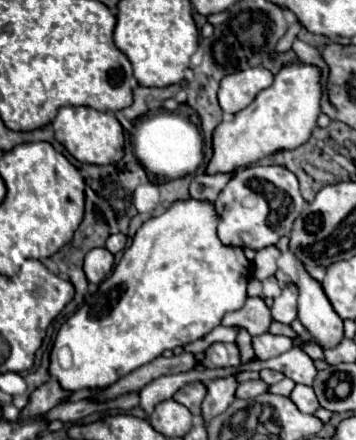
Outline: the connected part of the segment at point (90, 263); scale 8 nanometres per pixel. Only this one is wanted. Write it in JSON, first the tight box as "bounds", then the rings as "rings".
{"bounds":[84,247,114,285],"rings":[[[100,247],[100,249],[92,249],[86,259],[84,259],[84,273],[86,273],[86,279],[94,285],[98,285],[110,271],[112,271],[112,265],[114,265],[114,255]]]}

